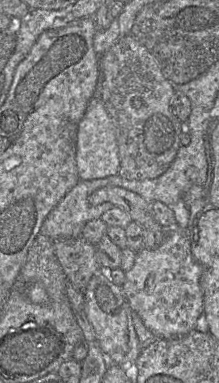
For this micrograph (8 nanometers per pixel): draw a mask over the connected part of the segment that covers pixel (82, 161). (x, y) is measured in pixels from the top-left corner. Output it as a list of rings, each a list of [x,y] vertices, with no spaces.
[[[93,97],[79,123],[76,165],[80,180],[102,179],[117,175],[120,168],[118,145],[114,125],[99,97]]]

